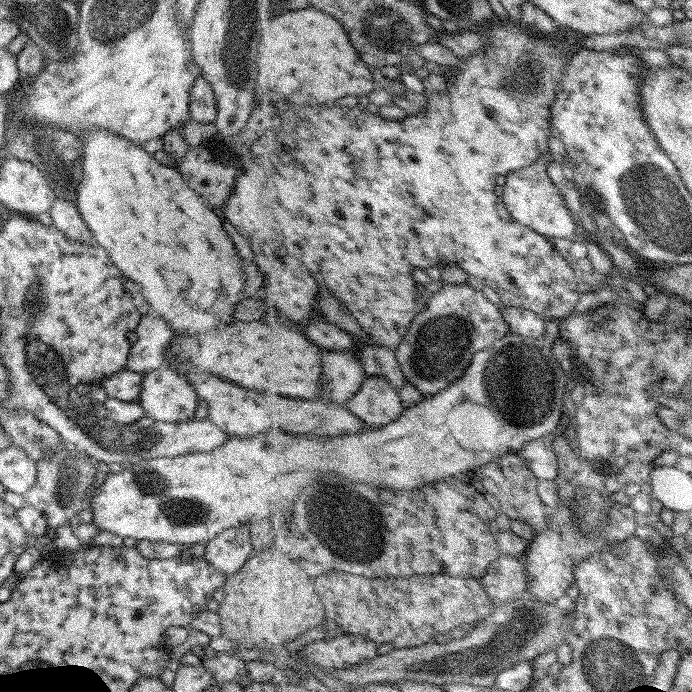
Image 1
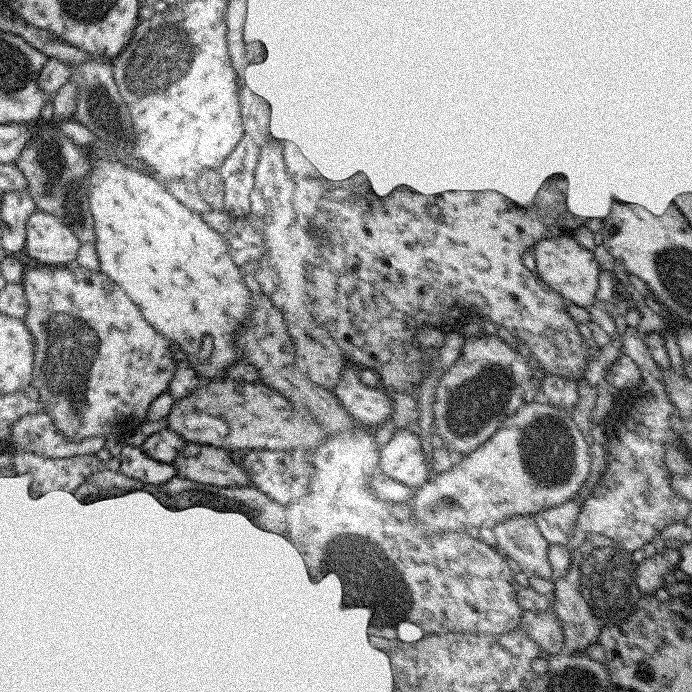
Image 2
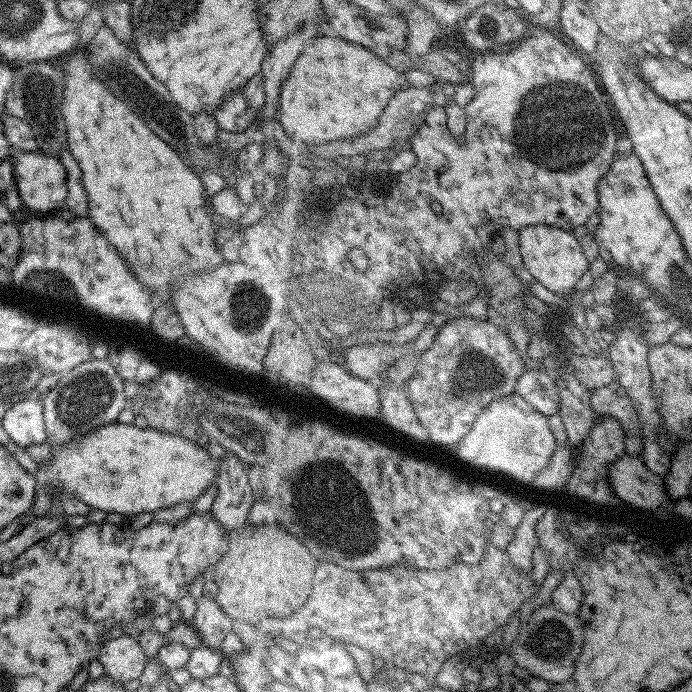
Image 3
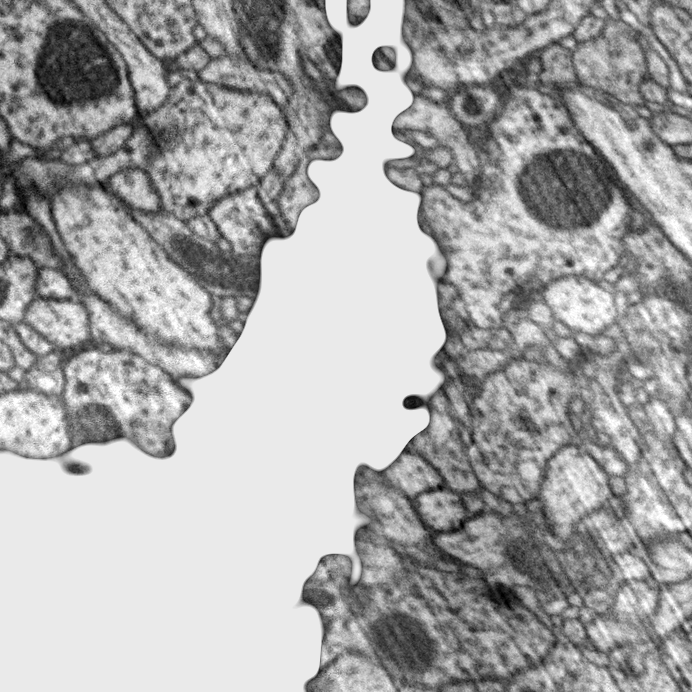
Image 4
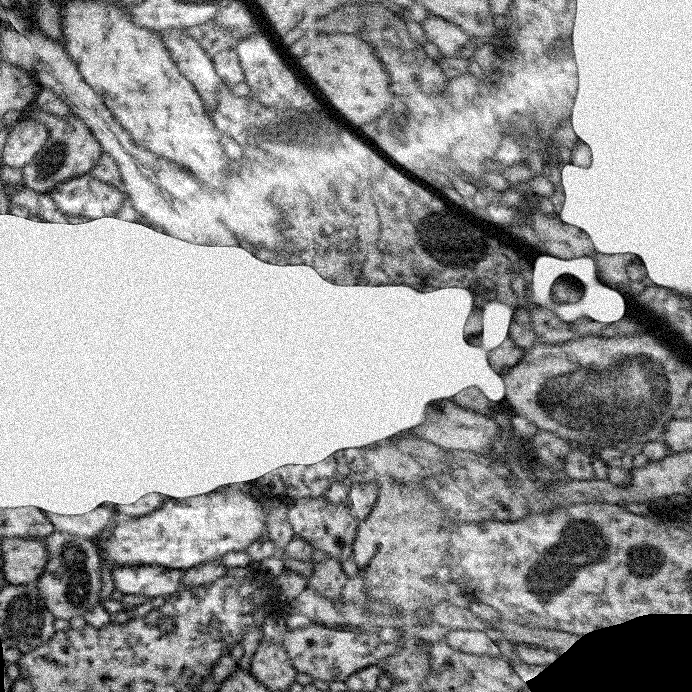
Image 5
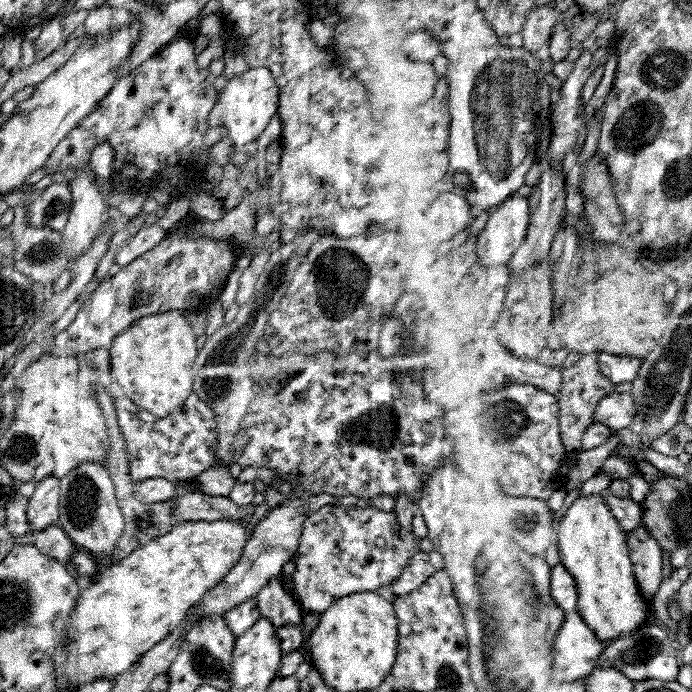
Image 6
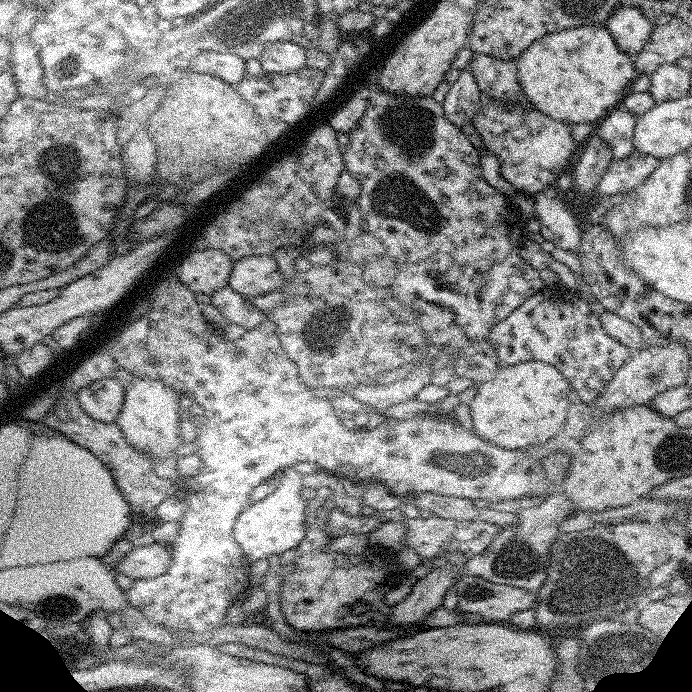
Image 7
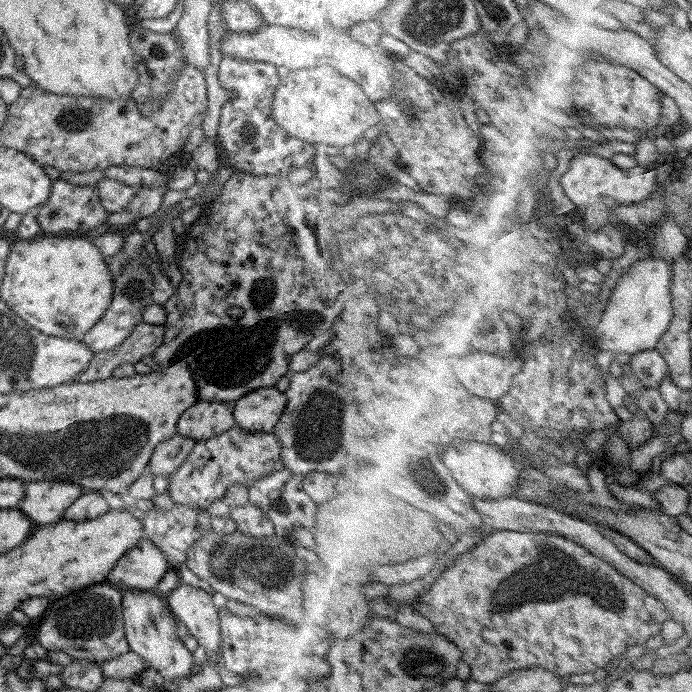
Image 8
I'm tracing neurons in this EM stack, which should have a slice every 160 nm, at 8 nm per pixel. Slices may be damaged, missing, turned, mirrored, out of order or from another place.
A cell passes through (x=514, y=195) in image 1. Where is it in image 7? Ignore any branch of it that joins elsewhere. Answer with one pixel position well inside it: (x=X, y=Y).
(x=276, y=524)

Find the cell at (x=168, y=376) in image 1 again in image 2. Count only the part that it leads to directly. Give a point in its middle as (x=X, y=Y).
(x=211, y=466)

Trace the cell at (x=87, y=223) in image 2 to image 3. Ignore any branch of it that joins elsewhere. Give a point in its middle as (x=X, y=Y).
(x=36, y=91)

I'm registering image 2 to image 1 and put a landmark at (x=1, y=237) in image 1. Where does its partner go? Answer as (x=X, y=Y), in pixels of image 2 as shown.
(x=31, y=293)

